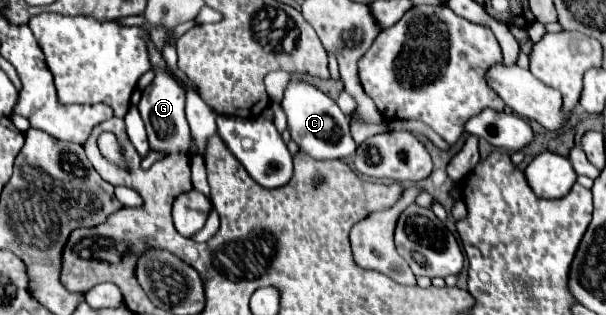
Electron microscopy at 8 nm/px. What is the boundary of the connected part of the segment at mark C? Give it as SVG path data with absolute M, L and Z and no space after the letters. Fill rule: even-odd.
M293 80L285 90L281 108L287 116L287 130L291 132L293 142L315 160L335 160L335 158L341 160L351 156L353 150L357 148L349 130L347 116L339 110L335 100L331 100L319 88L301 80Z

